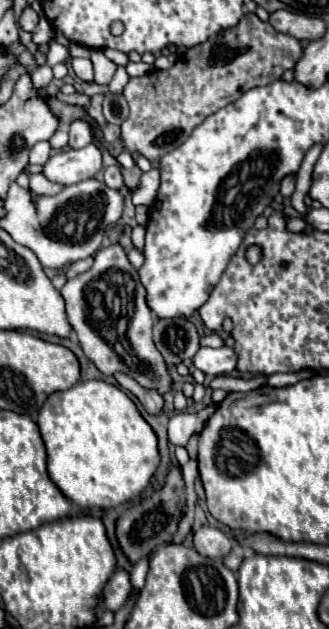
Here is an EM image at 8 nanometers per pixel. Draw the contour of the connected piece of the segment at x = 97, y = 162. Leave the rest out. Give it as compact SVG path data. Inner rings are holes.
M91 142L85 148L71 150L65 148L57 154L53 154L45 166L43 174L51 182L59 182L63 186L67 184L77 184L87 178L93 178L101 170L101 150Z

